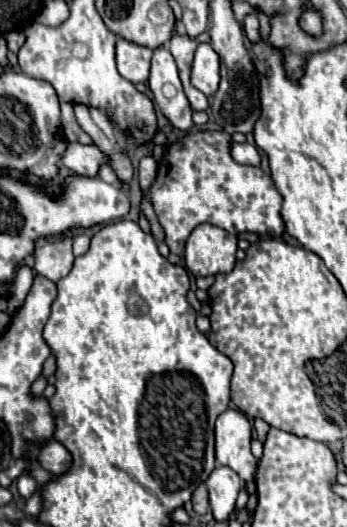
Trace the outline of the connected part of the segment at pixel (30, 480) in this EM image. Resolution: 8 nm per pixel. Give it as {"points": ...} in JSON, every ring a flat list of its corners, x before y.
{"points":[[24,469,22,475,18,477,18,491,20,491,20,495,28,499,36,491,36,487,38,487,38,483,34,481,34,477,30,477,30,469]]}

